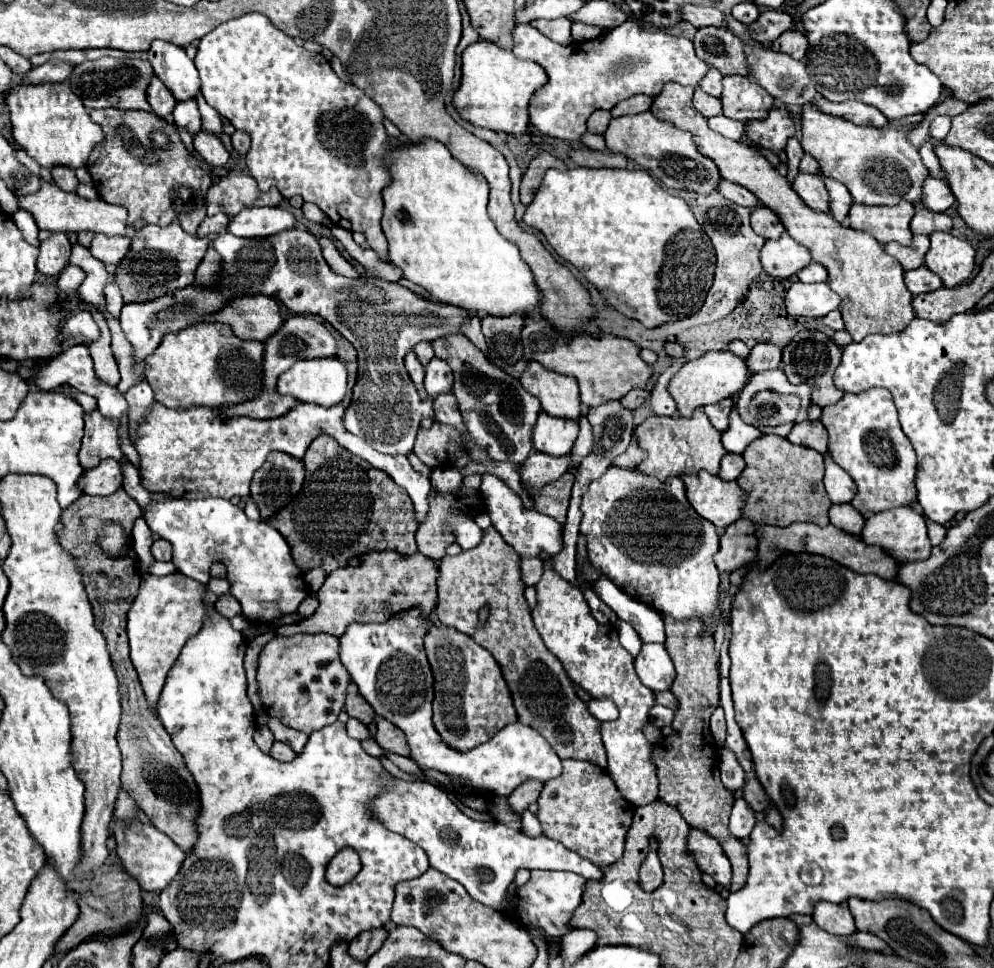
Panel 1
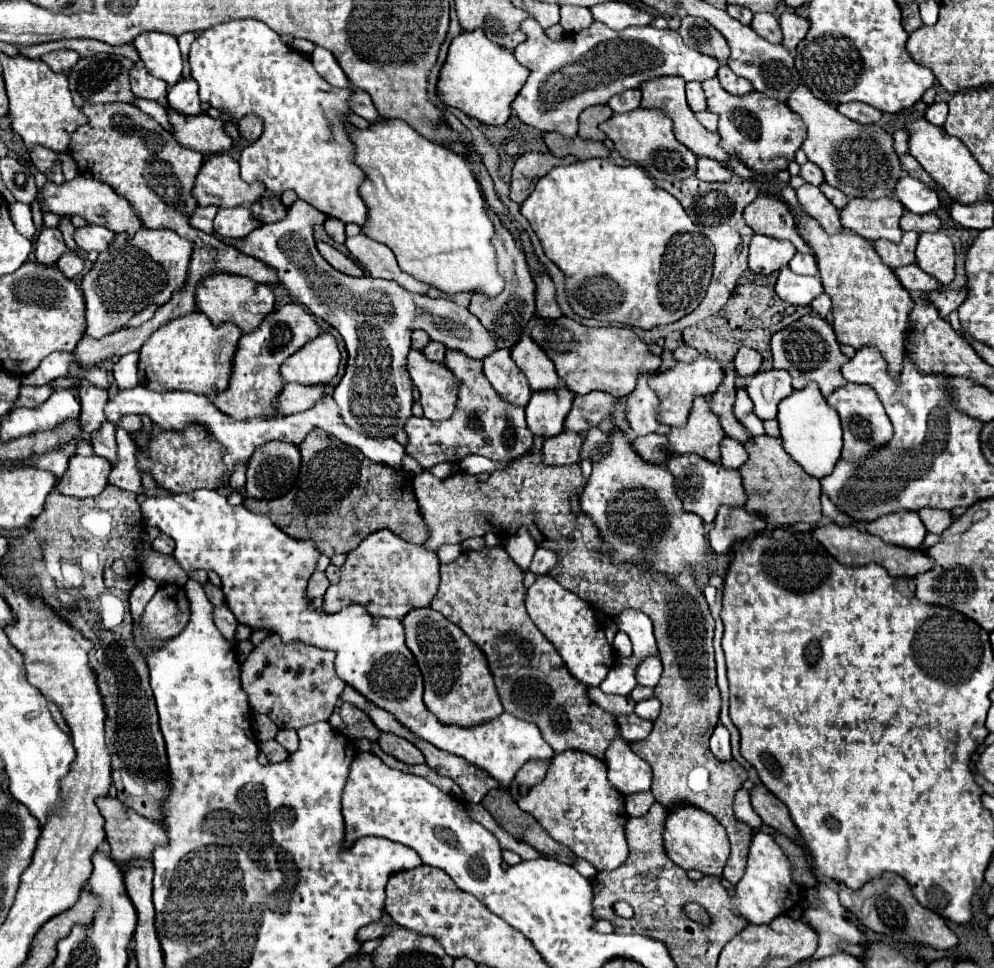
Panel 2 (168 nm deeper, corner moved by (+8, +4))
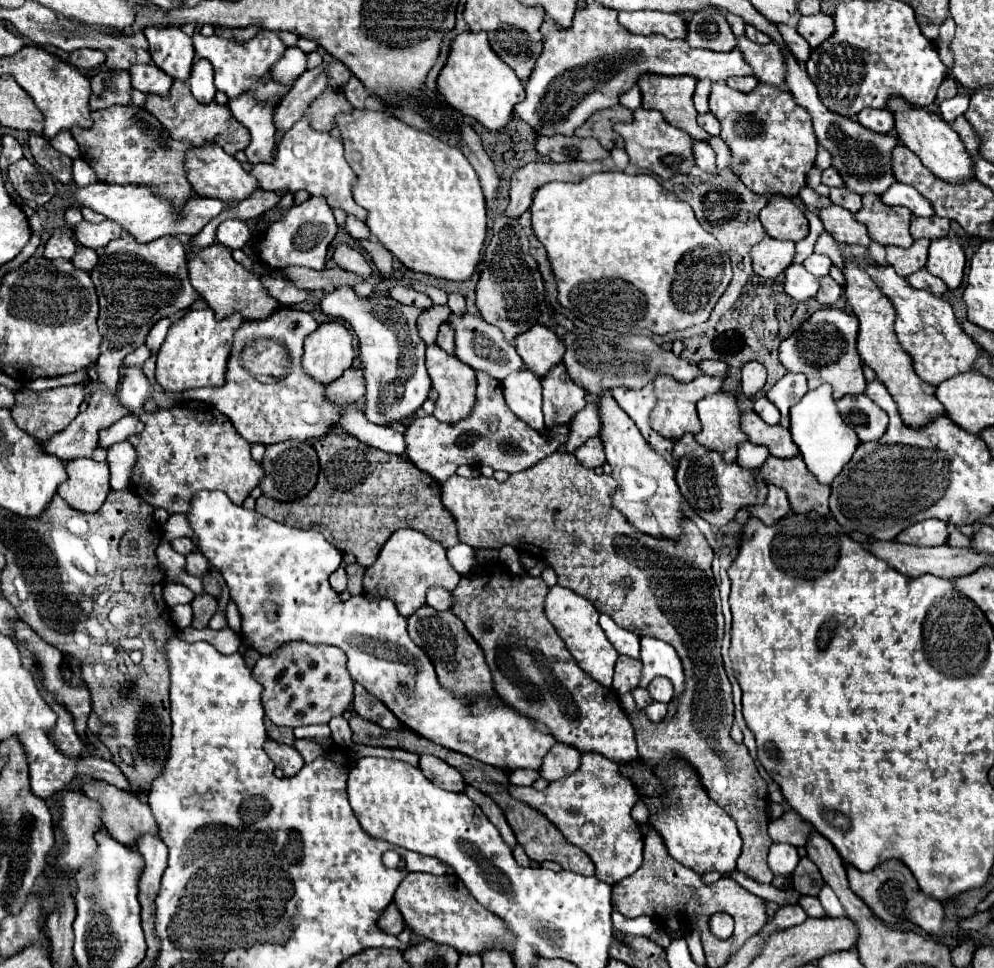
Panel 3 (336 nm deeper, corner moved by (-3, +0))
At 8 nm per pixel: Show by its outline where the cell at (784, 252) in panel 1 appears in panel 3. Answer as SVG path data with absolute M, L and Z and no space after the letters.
M765 236L761 242L751 246L751 260L753 260L753 272L763 278L775 278L783 274L795 254L793 242L775 240L771 236Z

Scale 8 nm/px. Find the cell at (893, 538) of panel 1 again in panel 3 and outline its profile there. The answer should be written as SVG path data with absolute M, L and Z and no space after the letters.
M925 520L909 526L897 536L897 542L913 546L941 546L947 544L949 526L941 520Z

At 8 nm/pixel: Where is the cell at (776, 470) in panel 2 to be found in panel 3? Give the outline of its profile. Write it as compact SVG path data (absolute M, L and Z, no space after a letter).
M797 456L793 460L769 458L761 468L761 478L769 484L777 484L789 494L789 502L793 512L809 512L817 510L821 516L829 512L827 500L831 488L821 484L805 466L803 458Z

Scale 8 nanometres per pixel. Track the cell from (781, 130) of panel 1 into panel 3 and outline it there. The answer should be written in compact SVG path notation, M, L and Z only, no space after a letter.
M715 82L709 98L711 114L721 122L721 138L727 142L731 152L731 172L755 194L783 194L793 198L805 186L807 172L813 168L817 155L817 138L811 126L809 114L795 104L791 92L777 90L759 82L755 90L741 92L729 88L725 82Z

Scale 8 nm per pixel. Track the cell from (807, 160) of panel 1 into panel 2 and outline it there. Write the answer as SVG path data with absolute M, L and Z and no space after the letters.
M806 162L806 164L800 166L800 176L802 176L806 182L814 184L814 186L820 186L820 184L824 182L822 170L820 170L816 164L812 164L812 162Z

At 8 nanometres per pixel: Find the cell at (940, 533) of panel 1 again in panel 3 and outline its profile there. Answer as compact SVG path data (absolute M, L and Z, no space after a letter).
M951 526L951 536L949 536L949 542L947 544L951 544L951 546L965 546L967 548L971 544L971 540L965 534L961 534L959 528Z

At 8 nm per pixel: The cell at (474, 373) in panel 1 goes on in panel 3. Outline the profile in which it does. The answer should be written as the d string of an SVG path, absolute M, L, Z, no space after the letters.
M477 372L477 400L471 414L465 420L445 424L435 420L433 416L415 418L405 430L405 444L407 458L439 482L451 478L455 470L463 464L491 466L493 470L517 474L527 468L533 468L537 462L557 452L561 446L559 440L549 442L547 436L539 434L527 422L519 420L505 404L501 384L495 378L489 378L489 374L485 372Z

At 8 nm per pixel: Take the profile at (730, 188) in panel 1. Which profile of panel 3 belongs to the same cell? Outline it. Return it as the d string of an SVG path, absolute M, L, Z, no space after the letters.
M701 140L693 142L693 158L701 170L709 170L709 172L715 170L715 154L707 142Z

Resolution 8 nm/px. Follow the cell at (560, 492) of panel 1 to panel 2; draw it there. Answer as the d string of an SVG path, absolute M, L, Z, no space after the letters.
M524 454L522 458L514 460L510 468L502 472L490 474L486 482L478 482L476 476L466 472L454 472L448 478L436 478L430 472L420 472L414 476L414 494L420 508L420 514L424 518L424 524L428 528L428 538L422 544L426 550L436 552L444 544L460 544L462 540L470 536L484 536L486 532L494 532L500 538L508 538L516 534L520 526L526 526L530 536L538 546L552 548L560 556L560 566L556 566L550 576L556 578L564 588L578 594L582 600L590 602L590 606L602 610L606 616L618 614L624 608L638 608L646 612L654 624L654 636L658 644L658 654L664 664L662 678L656 686L656 698L662 702L660 716L654 720L654 730L648 738L640 742L632 742L632 750L644 758L652 772L652 794L656 802L660 802L666 808L682 806L688 802L688 806L696 806L708 814L712 814L728 832L730 840L730 858L724 866L724 878L736 886L736 882L742 878L746 868L746 854L752 838L752 828L748 824L742 824L734 818L732 812L732 800L736 790L742 788L742 782L746 780L746 770L736 762L718 762L714 754L708 748L708 740L718 724L720 714L720 692L716 686L716 668L714 668L714 650L712 650L712 636L714 636L714 618L710 616L708 604L704 594L698 590L694 576L684 570L678 578L666 580L660 574L650 572L646 566L634 566L634 564L612 564L606 554L600 550L600 534L598 528L590 518L586 518L582 512L580 516L574 516L570 510L570 494L582 492L584 478L578 464L568 466L544 466L540 460L540 454Z

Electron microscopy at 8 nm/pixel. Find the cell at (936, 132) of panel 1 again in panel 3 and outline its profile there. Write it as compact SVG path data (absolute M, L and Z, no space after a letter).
M957 94L957 96L953 96L953 98L949 98L949 100L943 100L943 102L939 104L945 122L953 122L953 118L965 114L967 106L969 106L969 96L967 96L967 94Z

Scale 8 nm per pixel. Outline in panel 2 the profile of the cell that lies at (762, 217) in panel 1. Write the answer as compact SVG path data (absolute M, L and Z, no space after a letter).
M760 194L752 204L746 206L744 220L756 234L764 234L764 236L772 236L772 238L786 238L786 240L794 242L798 252L812 254L812 250L798 236L794 218L792 218L788 206L780 198Z

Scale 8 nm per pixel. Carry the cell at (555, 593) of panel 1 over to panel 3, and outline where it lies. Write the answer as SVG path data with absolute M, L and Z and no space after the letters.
M557 584L547 594L545 614L547 614L549 622L555 626L557 634L565 640L567 650L571 652L571 656L575 658L579 668L583 672L587 672L591 678L595 678L597 682L601 682L603 686L609 688L611 682L613 682L613 668L615 668L615 662L617 662L619 654L611 646L611 642L607 640L605 632L601 630L601 626L599 626L599 612L593 608L593 604L587 602L585 598L581 598L579 594L573 594L573 590L561 588Z

